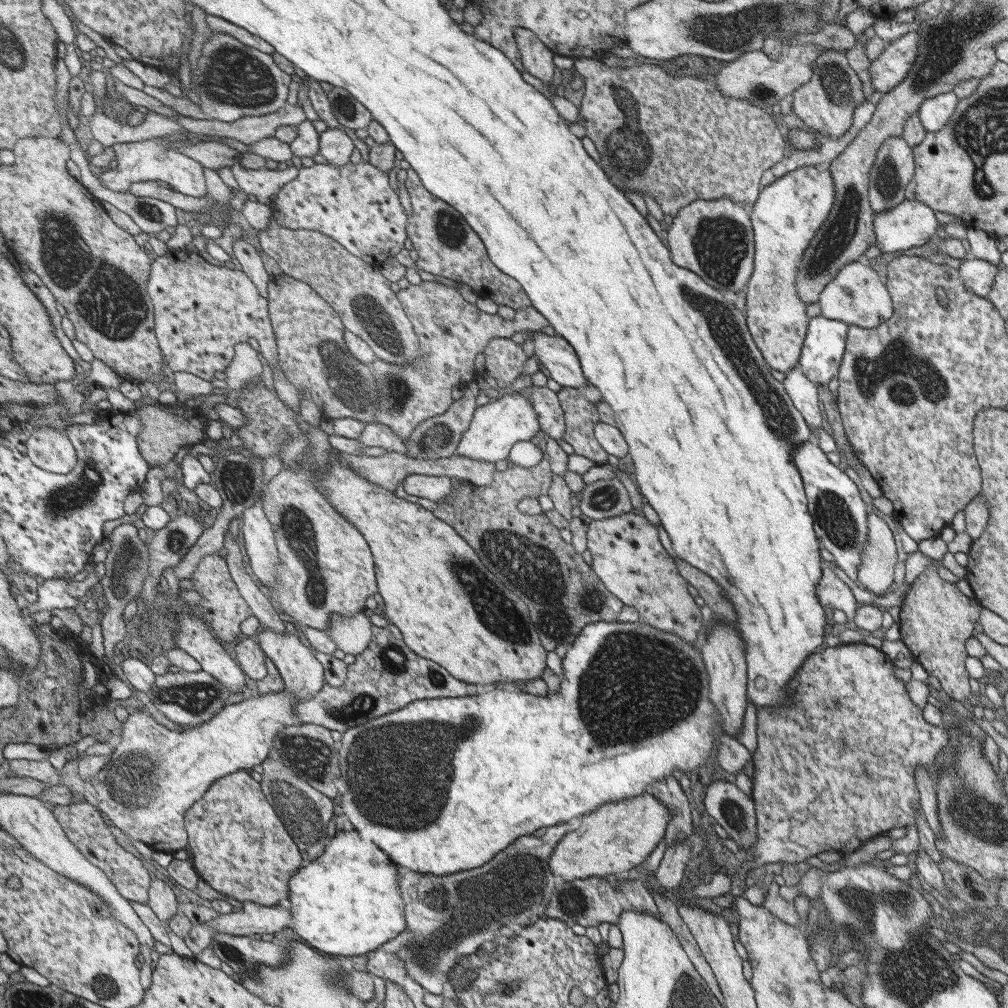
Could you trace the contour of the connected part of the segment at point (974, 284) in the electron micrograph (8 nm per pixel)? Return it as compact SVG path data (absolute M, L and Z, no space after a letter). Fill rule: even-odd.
M964 258L957 268L958 277L974 295L984 297L991 289L997 266L979 259Z

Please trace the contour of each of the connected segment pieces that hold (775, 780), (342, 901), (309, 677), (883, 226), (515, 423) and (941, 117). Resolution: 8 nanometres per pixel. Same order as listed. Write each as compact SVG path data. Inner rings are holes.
M839 644L836 647L825 647L821 652L809 655L809 658L800 666L799 672L788 682L788 696L790 704L785 707L759 707L757 708L756 749L751 753L753 763L753 777L751 780L751 796L755 806L755 843L745 849L745 858L751 866L759 866L767 862L795 863L815 858L815 854L838 851L848 853L859 848L861 840L871 839L871 836L889 830L914 825L917 818L918 790L915 786L915 768L929 767L935 764L935 756L944 752L943 748L950 744L947 742L947 732L938 722L931 726L921 718L921 709L917 708L901 680L895 678L893 660L879 649L867 644Z
M353 828L350 831L339 830L337 834L332 838L330 846L327 846L325 852L317 860L303 865L301 870L297 871L297 876L293 876L291 889L289 889L289 901L293 904L291 912L293 912L293 924L291 929L296 932L301 938L303 938L309 945L327 953L328 956L339 954L339 956L357 956L359 954L365 954L370 950L377 949L377 946L391 940L399 934L405 927L408 928L408 922L405 919L405 904L403 900L399 900L399 892L397 892L397 872L395 872L395 866L391 864L392 860L385 858L385 852L377 850L373 842L363 838Z
M263 630L257 636L257 643L261 645L266 656L275 664L282 680L284 688L296 695L297 699L307 700L316 697L327 684L325 680L325 667L317 658L315 651L305 642L299 634L276 634L271 630Z
M903 199L886 212L875 214L877 242L881 252L901 252L931 240L937 228L934 211L917 199Z
M507 393L486 404L479 405L474 411L467 430L461 435L456 445L457 455L492 462L505 460L509 456L511 445L517 441L535 441L535 433L540 430L536 411L526 395Z
M952 91L926 99L915 113L920 126L926 131L939 130L949 121L958 100Z

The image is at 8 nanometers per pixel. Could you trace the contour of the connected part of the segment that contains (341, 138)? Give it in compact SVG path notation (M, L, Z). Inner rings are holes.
M327 128L320 134L320 151L328 163L343 166L350 162L355 150L353 140L342 130Z

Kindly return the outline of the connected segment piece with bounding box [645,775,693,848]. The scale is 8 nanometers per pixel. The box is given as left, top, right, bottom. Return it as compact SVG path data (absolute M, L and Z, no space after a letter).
M667 775L663 779L653 780L653 783L645 787L645 791L661 801L669 811L670 818L662 837L666 848L687 839L693 830L688 804L689 796L679 787L677 777Z

